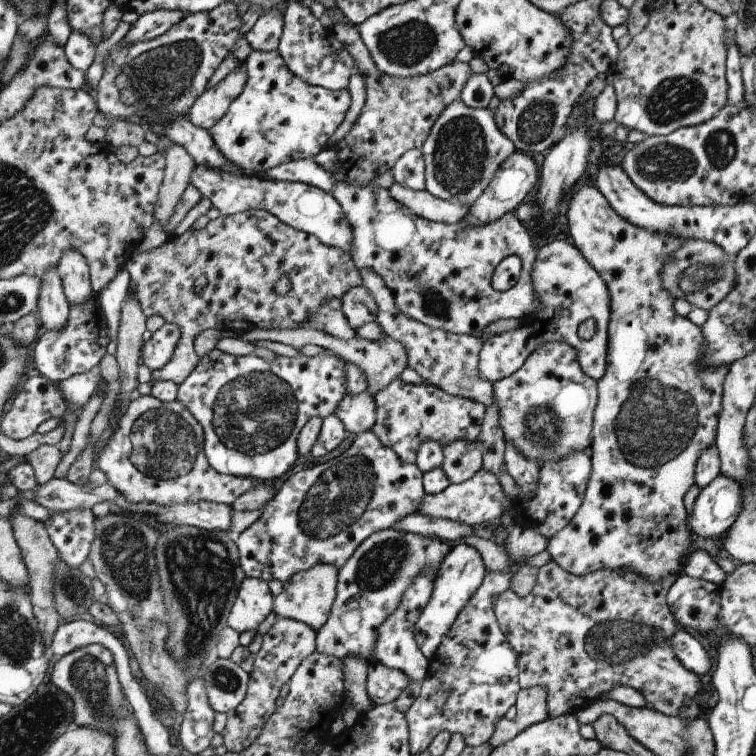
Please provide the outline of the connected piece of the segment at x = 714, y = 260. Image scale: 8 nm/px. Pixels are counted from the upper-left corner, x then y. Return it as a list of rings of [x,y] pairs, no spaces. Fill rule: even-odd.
[[[687,239],[661,266],[661,284],[674,299],[683,299],[693,307],[709,310],[731,292],[735,280],[733,263],[734,258],[727,256],[721,246],[709,240]]]

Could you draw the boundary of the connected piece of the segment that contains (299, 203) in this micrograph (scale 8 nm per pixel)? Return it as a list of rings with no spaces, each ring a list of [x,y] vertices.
[[[194,164],[189,174],[189,184],[211,202],[217,209],[219,217],[245,212],[249,209],[265,209],[269,214],[275,215],[283,224],[291,226],[298,231],[307,232],[328,246],[335,246],[343,252],[349,253],[351,248],[351,230],[345,222],[345,216],[339,203],[330,192],[323,192],[315,186],[307,186],[301,182],[273,182],[255,173],[233,172],[225,174],[223,170]]]

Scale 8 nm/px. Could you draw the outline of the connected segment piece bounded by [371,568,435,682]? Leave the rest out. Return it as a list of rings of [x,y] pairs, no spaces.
[[[421,568],[421,572],[411,580],[411,584],[405,588],[401,594],[400,603],[391,614],[381,622],[381,626],[377,628],[377,638],[375,646],[371,652],[372,662],[383,664],[387,668],[393,668],[402,672],[410,681],[423,680],[428,671],[428,659],[421,654],[419,646],[413,640],[413,626],[423,608],[429,602],[429,596],[433,592],[433,579],[435,572],[429,572],[429,568]]]

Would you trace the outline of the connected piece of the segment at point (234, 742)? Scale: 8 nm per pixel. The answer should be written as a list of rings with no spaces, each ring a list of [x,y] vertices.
[[[281,617],[262,636],[260,648],[253,655],[245,696],[241,704],[226,713],[226,721],[220,732],[226,752],[241,753],[259,736],[265,720],[275,712],[279,688],[289,680],[301,660],[315,651],[315,635],[313,628],[302,622]]]

